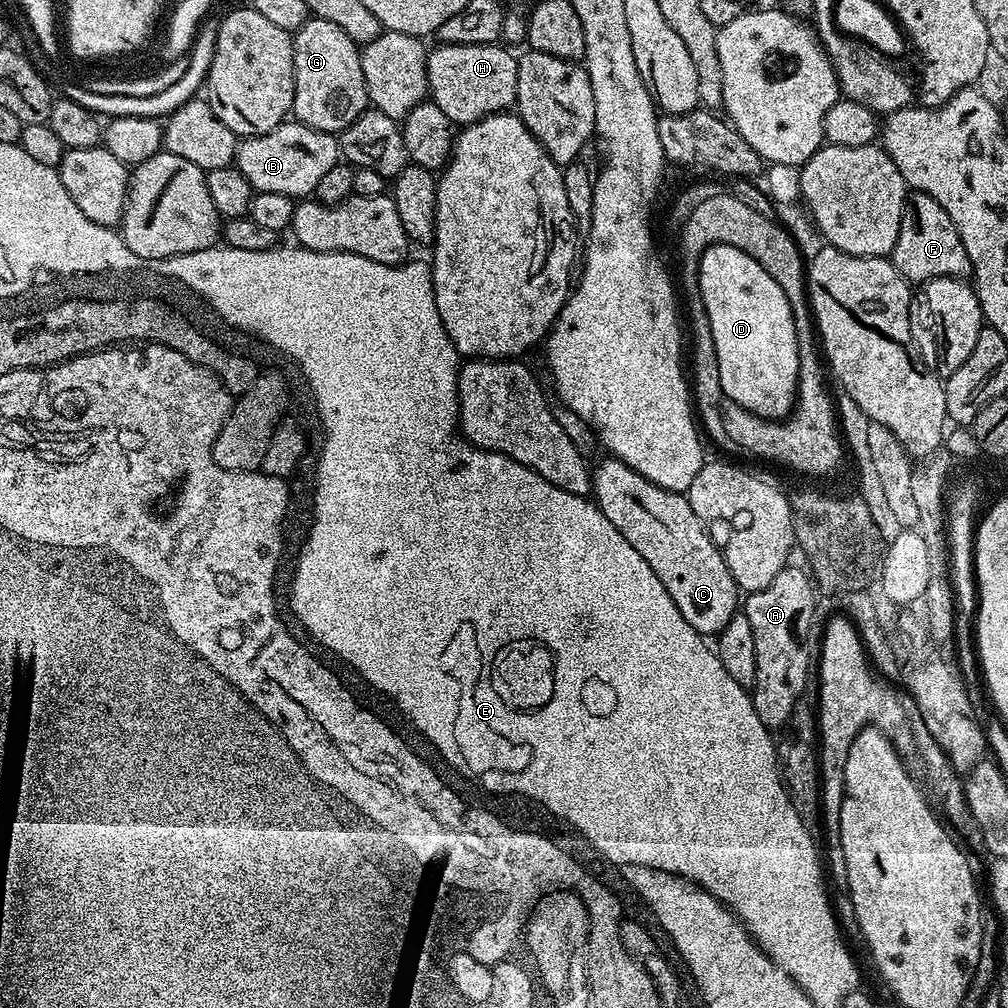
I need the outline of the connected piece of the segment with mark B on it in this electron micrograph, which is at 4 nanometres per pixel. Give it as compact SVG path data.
M285 122L261 136L243 137L236 146L234 166L256 192L308 198L315 193L318 181L341 160L340 141L333 133L319 132L299 122Z

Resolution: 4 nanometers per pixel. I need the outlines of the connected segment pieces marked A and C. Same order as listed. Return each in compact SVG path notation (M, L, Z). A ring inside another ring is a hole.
M787 565L770 586L749 593L742 606L742 614L749 619L754 635L756 674L751 698L758 718L770 730L788 723L808 678L810 658L806 640L814 616L816 590L809 573L801 568Z
M604 458L600 465L591 469L592 491L596 504L606 514L606 518L614 525L614 530L646 558L650 570L658 574L658 582L666 586L666 594L674 598L674 606L682 610L682 618L694 626L701 636L712 638L719 634L730 622L732 616L737 615L738 602L736 596L738 589L730 570L724 561L724 555L718 545L710 538L710 534L704 529L704 523L694 514L694 506L690 506L687 495L683 492L671 492L638 474L630 466L626 466L615 458Z

